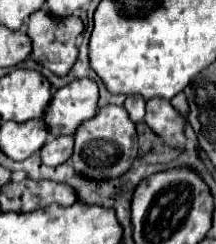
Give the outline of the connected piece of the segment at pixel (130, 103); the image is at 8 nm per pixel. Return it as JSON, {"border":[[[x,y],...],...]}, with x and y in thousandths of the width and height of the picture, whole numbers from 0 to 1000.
{"border":[[[597,389],[597,398],[579,406],[569,439],[588,447],[597,480],[606,480],[625,504],[644,504],[644,496],[662,488],[662,471],[671,471],[671,406],[662,406],[653,389]]]}

